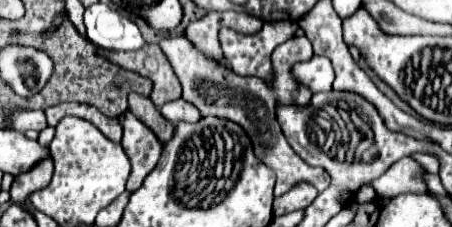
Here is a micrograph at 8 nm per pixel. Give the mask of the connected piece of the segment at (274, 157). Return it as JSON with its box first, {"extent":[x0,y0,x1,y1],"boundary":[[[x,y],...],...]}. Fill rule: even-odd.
{"extent":[159,35,329,197],"boundary":[[[301,35],[301,37],[291,37],[283,45],[279,45],[273,55],[273,77],[271,81],[257,79],[257,77],[241,77],[235,75],[233,71],[217,65],[215,61],[209,61],[205,55],[201,55],[189,39],[163,39],[159,43],[163,53],[167,55],[175,75],[179,77],[183,85],[183,99],[193,103],[203,117],[221,117],[229,119],[245,129],[249,133],[249,139],[253,143],[253,151],[257,159],[261,159],[267,167],[271,167],[277,175],[274,187],[274,196],[278,197],[291,191],[295,183],[311,183],[315,189],[323,191],[329,185],[329,175],[321,167],[311,167],[307,165],[287,143],[281,125],[277,121],[275,109],[277,105],[307,105],[311,101],[311,93],[307,87],[297,85],[291,77],[291,65],[297,61],[307,61],[313,57],[313,47],[311,41]]]}

